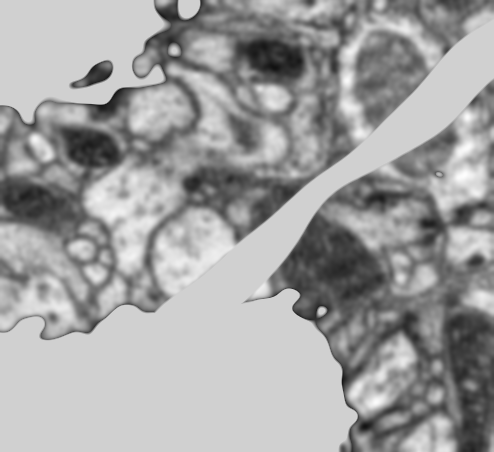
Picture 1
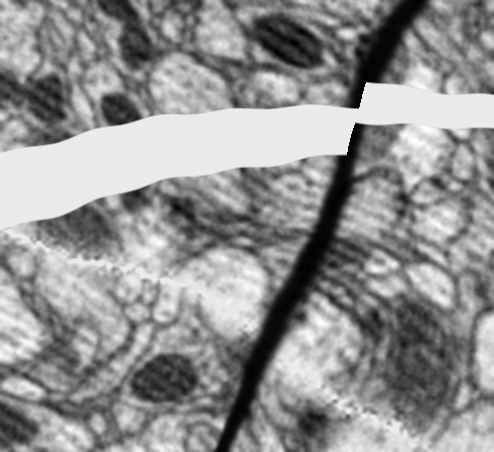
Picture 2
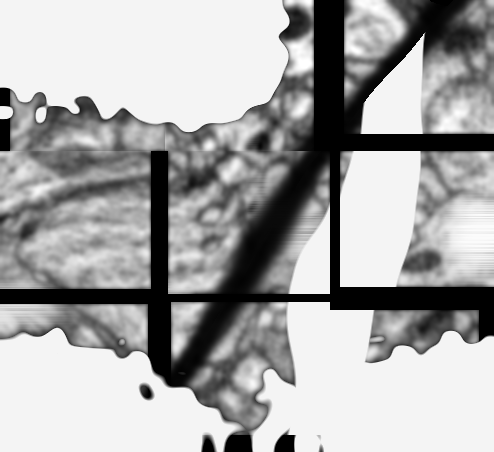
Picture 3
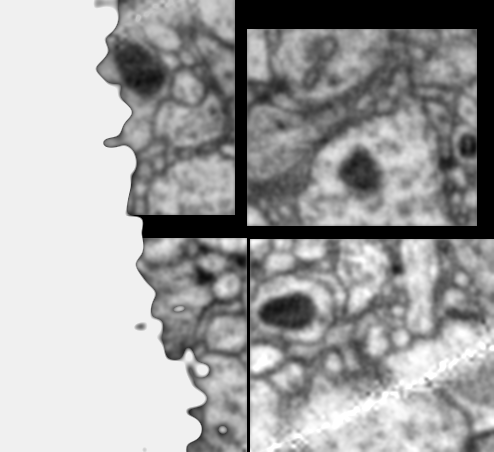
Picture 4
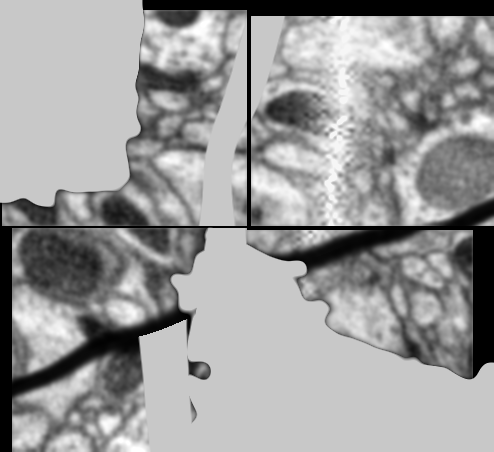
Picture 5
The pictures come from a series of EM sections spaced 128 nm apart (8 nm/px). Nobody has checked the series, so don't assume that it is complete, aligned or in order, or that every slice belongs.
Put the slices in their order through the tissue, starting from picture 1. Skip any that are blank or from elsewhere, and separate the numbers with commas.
1, 2, 5, 4, 3

